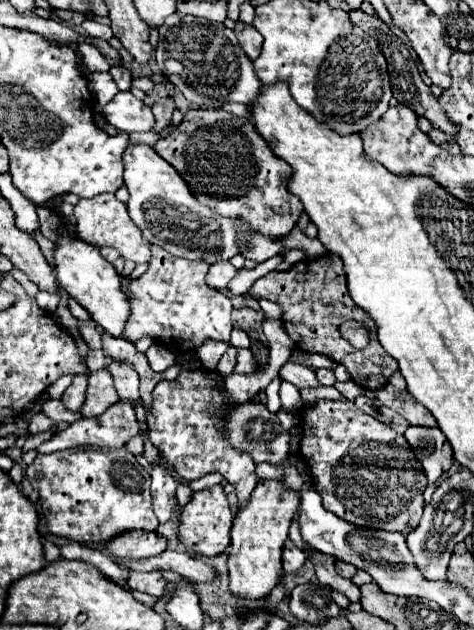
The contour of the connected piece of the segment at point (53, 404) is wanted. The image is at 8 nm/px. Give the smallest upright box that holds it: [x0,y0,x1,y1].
[41,399,82,425]

